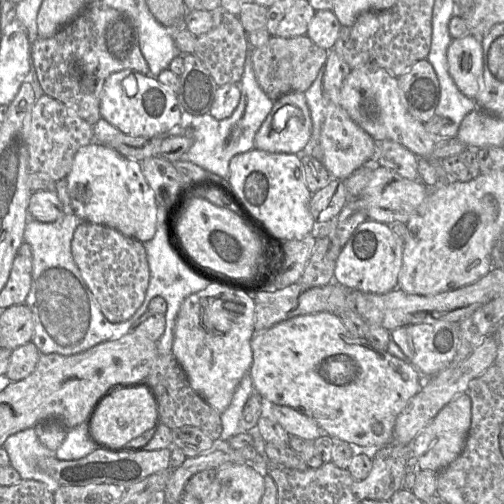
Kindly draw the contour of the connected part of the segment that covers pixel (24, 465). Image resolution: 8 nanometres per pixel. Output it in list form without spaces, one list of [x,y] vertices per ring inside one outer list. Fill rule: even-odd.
[[[33,427],[10,435],[2,446],[9,455],[12,466],[23,480],[36,480],[45,484],[54,493],[61,485],[50,475],[40,471],[37,459],[54,456],[55,452],[45,447]]]

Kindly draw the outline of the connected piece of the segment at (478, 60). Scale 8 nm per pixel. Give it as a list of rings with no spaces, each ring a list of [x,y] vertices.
[[[465,34],[452,39],[447,50],[449,73],[459,90],[475,99],[481,91],[483,77],[483,47],[481,38]]]

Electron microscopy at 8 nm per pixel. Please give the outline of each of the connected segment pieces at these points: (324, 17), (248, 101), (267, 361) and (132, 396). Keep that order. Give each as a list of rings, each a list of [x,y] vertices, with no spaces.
[[[332,10],[316,11],[306,35],[319,47],[333,50],[342,25]]]
[[[252,47],[248,48],[244,64],[244,72],[239,82],[240,101],[232,115],[223,120],[217,120],[210,114],[193,116],[182,112],[179,127],[174,132],[191,129],[192,147],[180,160],[190,161],[203,169],[224,179],[229,176],[230,160],[237,154],[254,149],[254,138],[262,123],[273,108],[274,100],[270,99],[258,85],[252,66]]]
[[[331,312],[296,316],[280,322],[271,328],[257,331],[252,337],[251,349],[253,360],[249,374],[253,382],[254,393],[258,393],[267,403],[288,406],[301,412],[316,422],[324,434],[329,435],[335,439],[336,442],[347,442],[356,450],[372,451],[393,444],[393,429],[397,416],[405,408],[408,401],[421,390],[423,381],[428,378],[423,377],[410,362],[405,362],[392,356],[387,351],[378,351],[373,348],[365,338],[355,337],[343,325],[340,317]]]
[[[146,388],[121,389],[106,398],[92,417],[87,429],[96,445],[117,448],[160,423],[154,395]]]

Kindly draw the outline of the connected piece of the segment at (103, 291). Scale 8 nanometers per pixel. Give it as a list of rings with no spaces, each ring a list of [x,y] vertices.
[[[81,222],[74,231],[71,251],[105,318],[120,323],[132,317],[145,299],[150,279],[144,243],[104,224]]]

